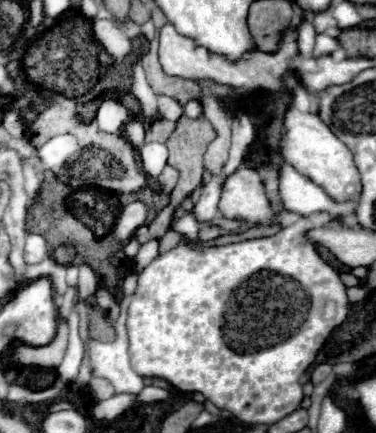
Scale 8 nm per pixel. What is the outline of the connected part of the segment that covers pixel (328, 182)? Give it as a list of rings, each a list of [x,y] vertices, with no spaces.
[[[290,105],[284,113],[284,129],[286,133],[280,143],[280,153],[298,173],[316,181],[316,185],[320,185],[338,203],[360,197],[360,173],[354,165],[350,149],[328,129],[328,125],[324,125],[324,121],[320,121],[316,113],[300,113],[294,105]]]

